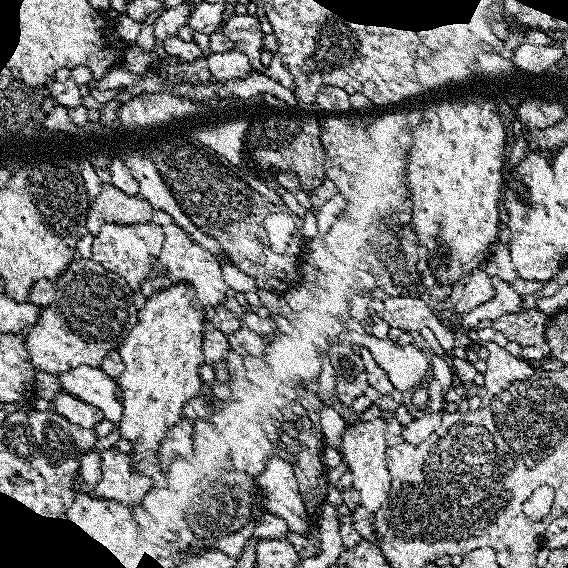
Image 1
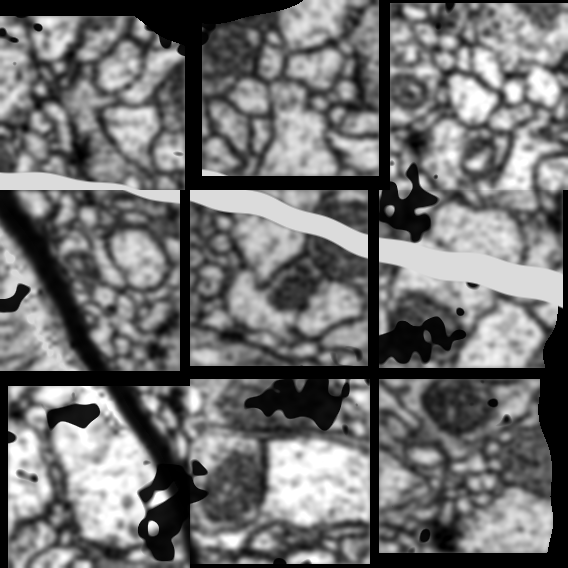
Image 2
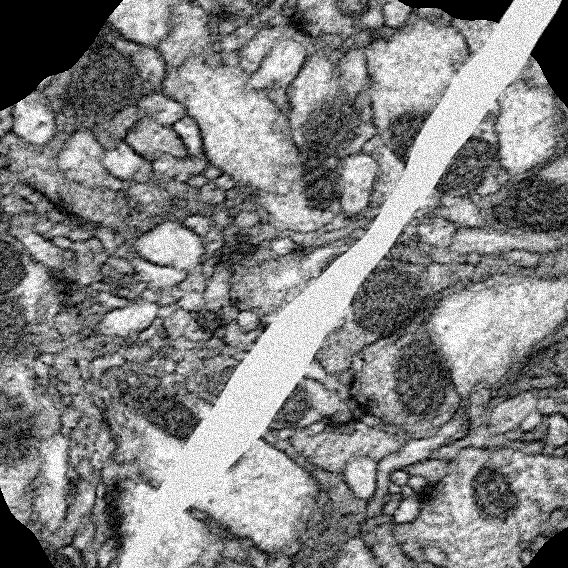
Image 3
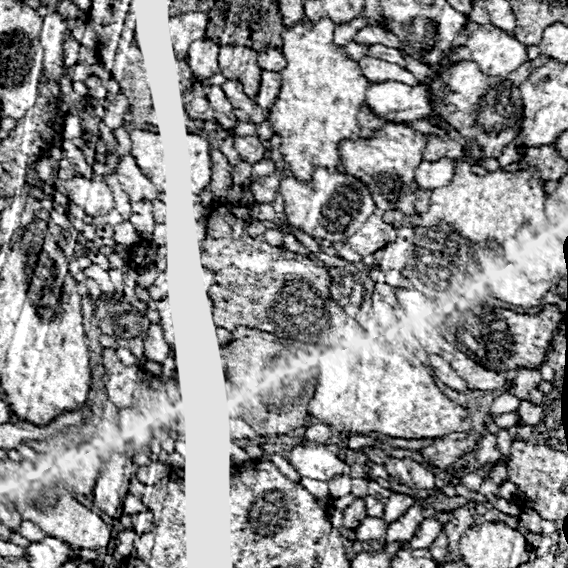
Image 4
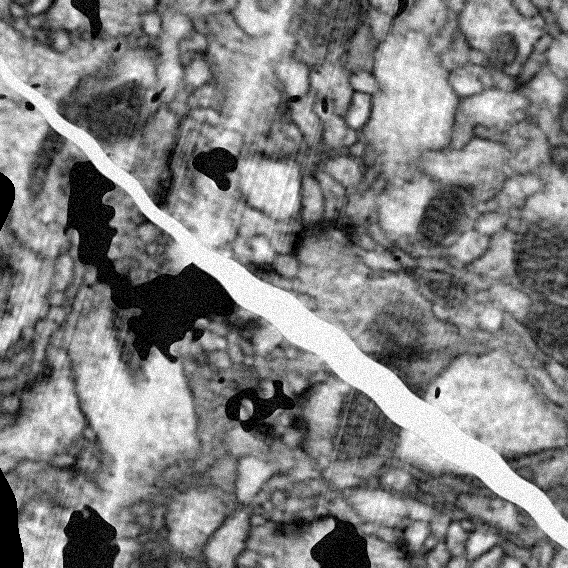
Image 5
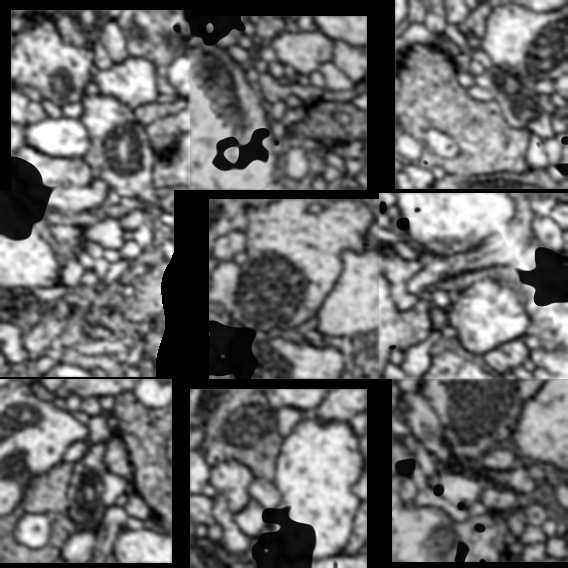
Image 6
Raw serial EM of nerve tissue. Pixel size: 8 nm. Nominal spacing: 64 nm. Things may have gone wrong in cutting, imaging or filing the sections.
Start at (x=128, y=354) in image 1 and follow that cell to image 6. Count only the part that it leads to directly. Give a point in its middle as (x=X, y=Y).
(x=317, y=467)

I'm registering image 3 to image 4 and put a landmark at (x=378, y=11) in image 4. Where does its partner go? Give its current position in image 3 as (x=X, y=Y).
(x=218, y=4)

